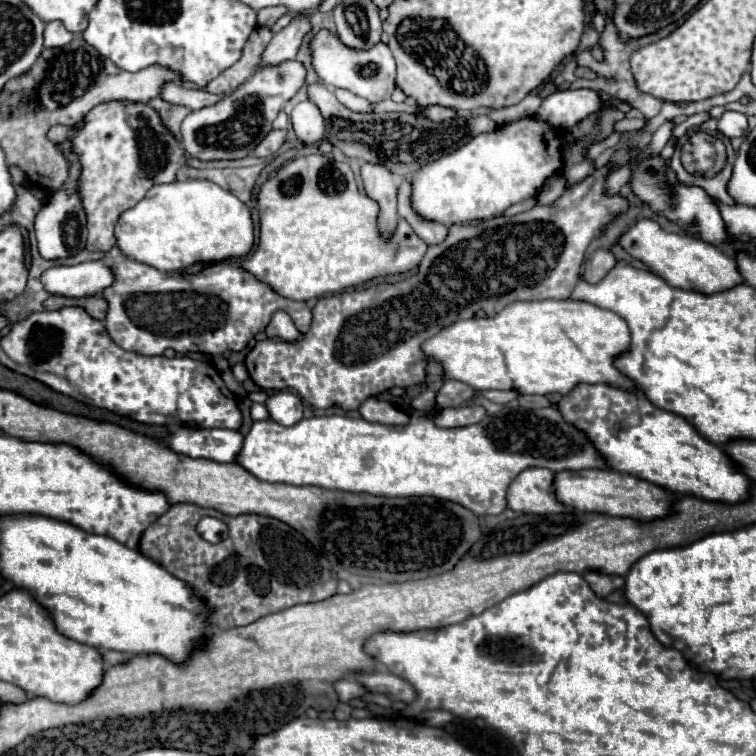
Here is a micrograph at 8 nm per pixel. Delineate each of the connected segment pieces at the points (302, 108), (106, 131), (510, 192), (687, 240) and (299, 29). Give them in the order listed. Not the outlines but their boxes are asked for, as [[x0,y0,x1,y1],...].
[[291,102,325,142],[49,100,185,252],[413,118,563,226],[621,218,745,294],[257,18,311,68]]

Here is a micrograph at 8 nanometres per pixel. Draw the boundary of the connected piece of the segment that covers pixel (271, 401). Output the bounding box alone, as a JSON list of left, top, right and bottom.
[265,392,303,424]

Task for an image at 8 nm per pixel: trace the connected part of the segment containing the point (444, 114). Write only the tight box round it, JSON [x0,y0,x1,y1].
[415,106,457,122]

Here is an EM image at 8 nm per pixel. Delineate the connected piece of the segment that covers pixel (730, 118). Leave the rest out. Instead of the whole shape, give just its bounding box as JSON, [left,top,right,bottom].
[719,112,747,138]

